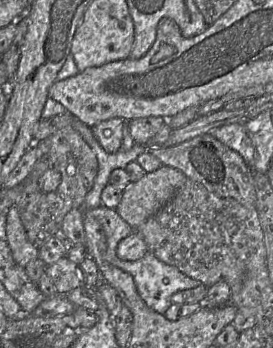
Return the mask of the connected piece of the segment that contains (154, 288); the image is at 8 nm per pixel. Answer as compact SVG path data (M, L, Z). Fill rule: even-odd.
M112 250L112 260L106 259L112 265L131 275L136 289L146 303L154 311L164 314L173 304L171 296L178 291L191 289L201 282L193 279L178 268L159 260L150 251L134 261L121 260L116 251Z

